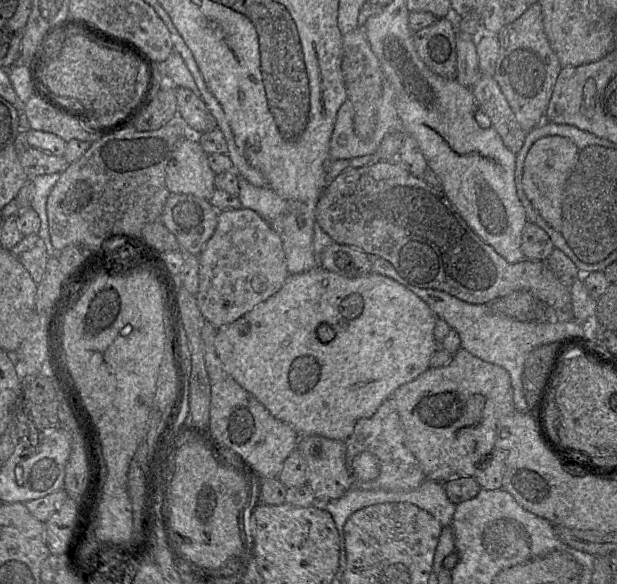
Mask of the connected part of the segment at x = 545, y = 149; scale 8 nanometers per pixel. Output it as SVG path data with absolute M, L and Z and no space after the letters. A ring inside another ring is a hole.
M545 136L530 148L523 169L522 185L526 197L540 216L556 231L562 228L562 200L565 185L578 160L580 150L564 136Z

